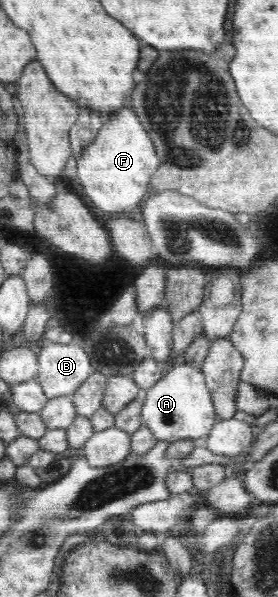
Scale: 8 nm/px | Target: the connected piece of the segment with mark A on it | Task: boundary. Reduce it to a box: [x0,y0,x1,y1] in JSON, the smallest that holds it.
[141,362,217,444]

